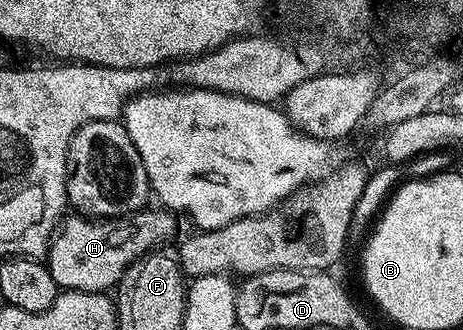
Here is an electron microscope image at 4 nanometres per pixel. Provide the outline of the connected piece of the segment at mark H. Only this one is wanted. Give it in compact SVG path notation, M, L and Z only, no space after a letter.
M145 208L140 213L128 214L125 218L90 218L78 213L65 217L53 237L52 245L48 248L46 259L46 265L54 276L57 287L61 291L81 290L95 294L111 291L131 262L138 260L150 250L163 247L175 236L177 215L163 208L152 209Z

